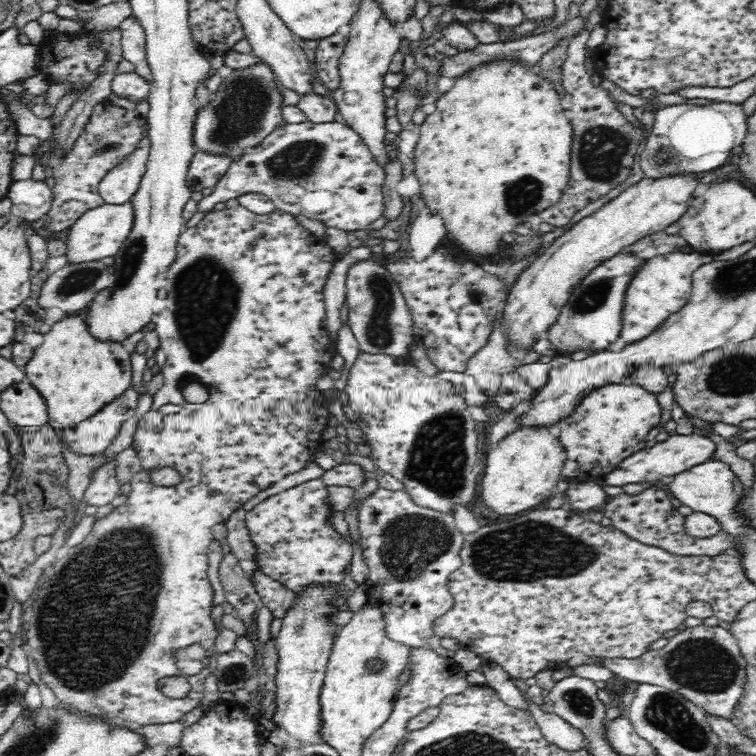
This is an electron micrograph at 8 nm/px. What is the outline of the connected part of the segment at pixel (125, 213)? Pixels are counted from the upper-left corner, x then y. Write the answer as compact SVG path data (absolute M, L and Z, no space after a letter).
M132 202L123 204L102 204L87 210L69 227L64 241L67 246L67 263L78 264L99 261L101 258L114 256L128 238L134 224L134 209Z

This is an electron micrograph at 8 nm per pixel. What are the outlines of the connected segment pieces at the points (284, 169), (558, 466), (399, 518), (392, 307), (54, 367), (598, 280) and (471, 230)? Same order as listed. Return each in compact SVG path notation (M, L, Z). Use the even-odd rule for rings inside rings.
M340 122L287 124L272 132L256 146L234 161L226 174L213 186L210 196L204 196L197 205L198 212L209 213L214 205L238 199L249 193L266 196L278 210L292 215L302 215L323 222L327 227L340 230L367 229L369 224L383 216L384 198L381 192L385 181L385 170L374 159L368 145L347 125Z
M528 426L517 428L512 434L506 435L494 446L494 450L488 450L487 465L482 479L482 500L484 504L502 516L524 513L539 506L549 497L552 497L552 488L561 480L561 470L566 462L566 451L561 442L550 435L547 428L532 429Z
M378 487L361 502L358 522L362 555L370 569L366 595L372 606L380 607L388 638L405 644L410 649L428 647L428 640L435 635L434 622L454 607L448 582L449 577L462 566L460 552L465 542L465 536L458 530L455 518L450 513L416 504L412 501L412 495L404 489L392 491Z
M370 259L360 260L350 266L346 282L348 325L360 345L361 352L407 357L408 348L417 341L414 323L404 295L388 269Z
M81 313L68 314L55 322L43 343L25 364L25 376L44 398L50 428L57 431L94 416L106 404L128 390L132 380L130 353L121 342L98 341L90 335Z
M618 253L593 268L574 288L566 304L548 330L548 339L556 350L576 352L577 350L603 351L616 342L622 330L622 313L626 290L634 272L644 264L646 255Z
M518 60L495 61L472 70L469 74L456 77L455 84L443 96L438 99L432 111L428 112L425 122L420 126L420 137L415 146L415 175L420 184L420 198L430 209L432 214L440 214L444 220L444 226L448 230L448 236L454 244L454 248L472 260L494 260L504 246L504 234L513 233L514 228L522 222L527 222L527 216L520 212L537 214L557 204L568 188L570 180L571 148L573 143L574 129L562 109L561 97L557 94L554 86L545 78L530 72L530 67Z

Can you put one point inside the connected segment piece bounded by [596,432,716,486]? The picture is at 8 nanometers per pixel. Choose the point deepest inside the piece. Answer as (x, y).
(677, 453)

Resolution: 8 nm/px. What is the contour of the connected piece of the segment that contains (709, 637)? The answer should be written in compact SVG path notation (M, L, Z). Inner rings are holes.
M700 624L694 627L686 627L684 631L670 637L668 643L663 648L649 650L636 658L598 658L595 662L599 662L598 665L604 666L612 671L614 675L618 675L626 681L674 690L690 700L690 702L703 708L707 714L730 721L734 720L734 715L732 714L734 714L736 706L740 704L740 698L744 694L744 686L747 682L746 658L742 657L738 641L736 641L736 637L729 630L719 625L706 626Z

